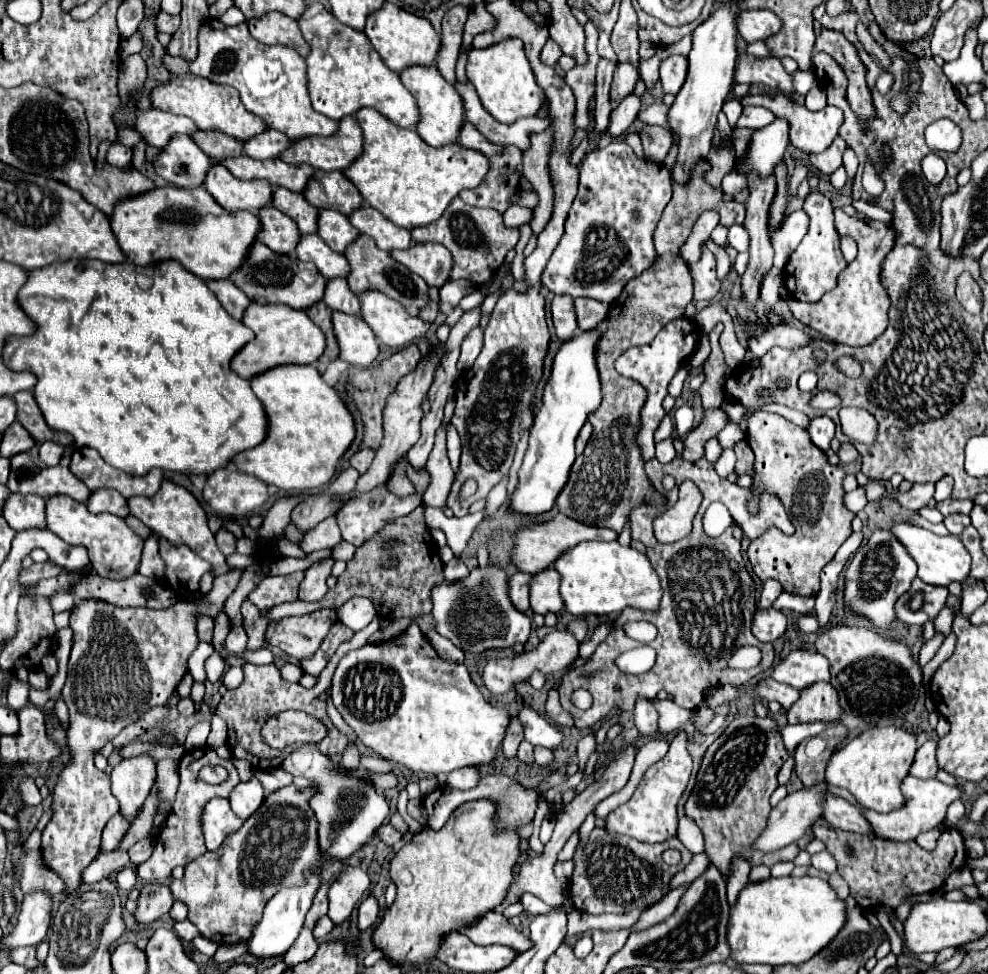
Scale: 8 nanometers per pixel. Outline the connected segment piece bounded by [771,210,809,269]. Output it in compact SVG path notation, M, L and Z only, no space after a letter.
M797 210L797 212L791 212L783 226L773 232L771 236L771 242L773 242L774 249L774 262L775 267L784 269L785 264L791 256L791 252L799 246L799 242L803 240L803 236L807 234L807 226L809 226L809 216L807 212L803 210Z

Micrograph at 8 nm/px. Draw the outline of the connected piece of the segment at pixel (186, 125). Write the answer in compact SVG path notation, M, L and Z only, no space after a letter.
M139 110L135 130L143 136L147 144L163 148L165 144L169 144L171 136L175 134L191 136L199 128L193 124L193 120L177 114L169 114L163 110Z

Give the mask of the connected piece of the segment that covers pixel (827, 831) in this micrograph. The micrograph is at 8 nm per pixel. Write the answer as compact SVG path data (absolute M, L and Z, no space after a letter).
M819 818L813 824L813 834L835 856L837 872L845 878L845 882L851 888L851 896L861 908L877 908L877 906L897 908L911 894L915 896L915 894L935 892L943 886L947 876L953 870L965 866L967 860L963 836L959 830L951 830L951 828L943 830L941 838L937 840L937 848L933 852L923 850L917 842L893 842L877 836L837 830L831 828L825 822L825 818Z

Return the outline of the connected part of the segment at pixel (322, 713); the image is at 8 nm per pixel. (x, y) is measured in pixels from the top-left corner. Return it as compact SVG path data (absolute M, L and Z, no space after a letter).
M375 618L371 626L363 628L363 630L361 630L359 634L355 634L349 642L343 642L343 644L337 648L335 656L329 660L327 666L317 678L315 688L311 688L311 690L303 688L301 684L285 682L285 680L281 678L279 668L277 668L275 664L269 664L269 666L243 664L243 670L245 670L245 680L243 680L243 684L241 684L239 688L235 688L235 690L229 690L229 692L221 698L221 702L217 704L217 708L215 708L215 714L221 716L221 718L227 722L227 726L229 726L229 748L231 748L233 756L235 756L237 760L247 760L249 764L253 764L255 770L279 768L279 766L281 766L281 758L283 758L283 756L281 756L281 750L273 750L273 748L269 748L267 744L263 744L261 738L259 738L259 730L261 730L261 726L263 726L271 716L275 716L275 714L281 712L281 710L303 710L303 712L309 712L309 714L317 716L317 718L319 718L321 722L325 722L325 726L329 728L327 738L325 738L323 742L319 742L317 748L319 748L323 754L329 754L329 756L341 754L341 752L345 750L345 746L347 746L347 736L345 736L339 728L333 726L333 722L331 722L329 716L327 716L327 704L325 704L323 700L319 700L319 694L324 692L325 688L331 685L332 677L337 668L337 664L339 664L339 660L341 660L347 652L365 646L365 644L369 642L371 634L377 632L377 628L379 628L379 618Z

